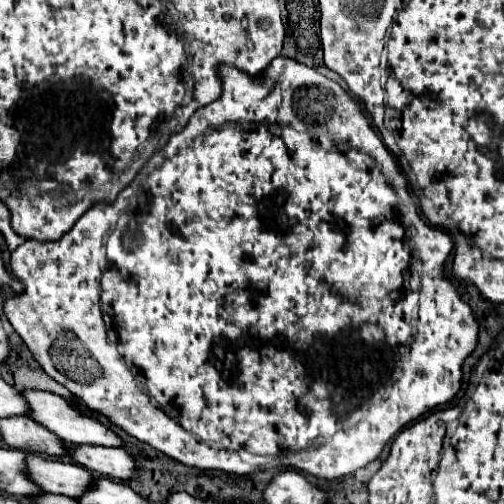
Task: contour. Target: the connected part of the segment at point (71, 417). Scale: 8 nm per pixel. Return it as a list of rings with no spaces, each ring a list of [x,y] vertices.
[[[23,391],[21,393],[29,405],[27,417],[35,419],[37,425],[45,425],[45,429],[57,433],[63,441],[73,441],[73,443],[91,443],[91,445],[105,445],[105,447],[121,447],[123,441],[105,425],[101,425],[93,417],[81,415],[77,409],[73,409],[63,397],[49,393],[49,391]]]

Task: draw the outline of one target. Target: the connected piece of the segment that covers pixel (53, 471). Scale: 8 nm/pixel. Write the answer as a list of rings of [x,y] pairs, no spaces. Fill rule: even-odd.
[[[29,453],[29,477],[47,493],[61,493],[67,497],[81,497],[89,489],[93,475],[77,463],[55,457],[41,457]]]

